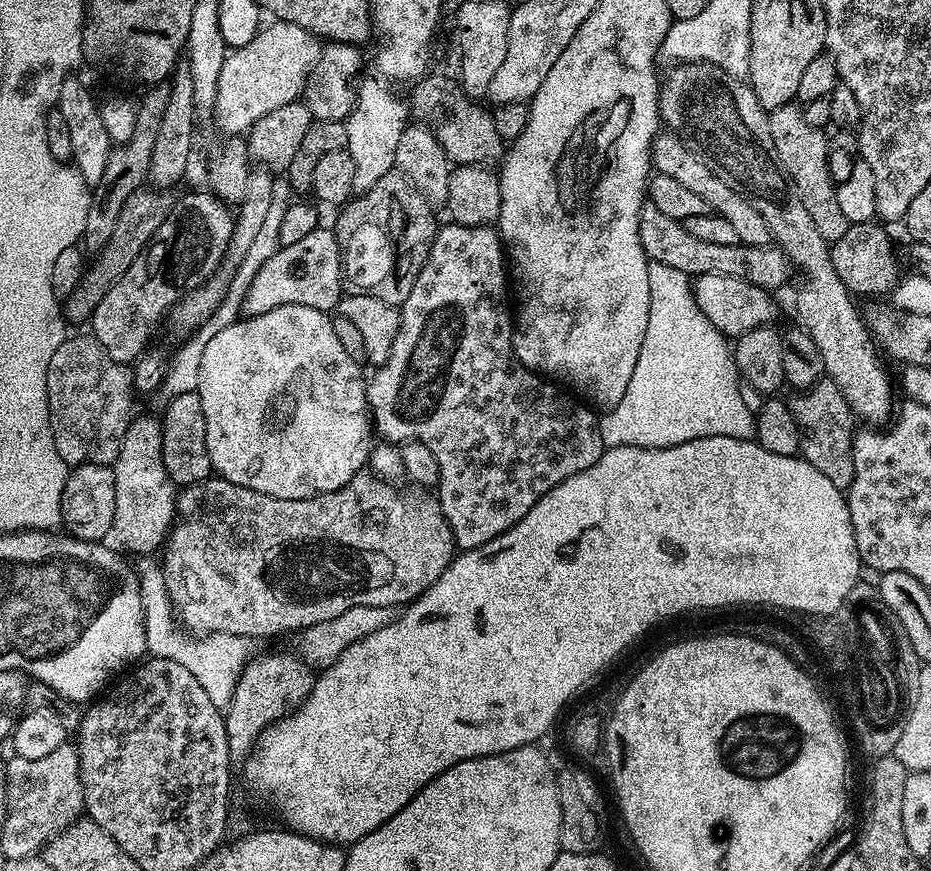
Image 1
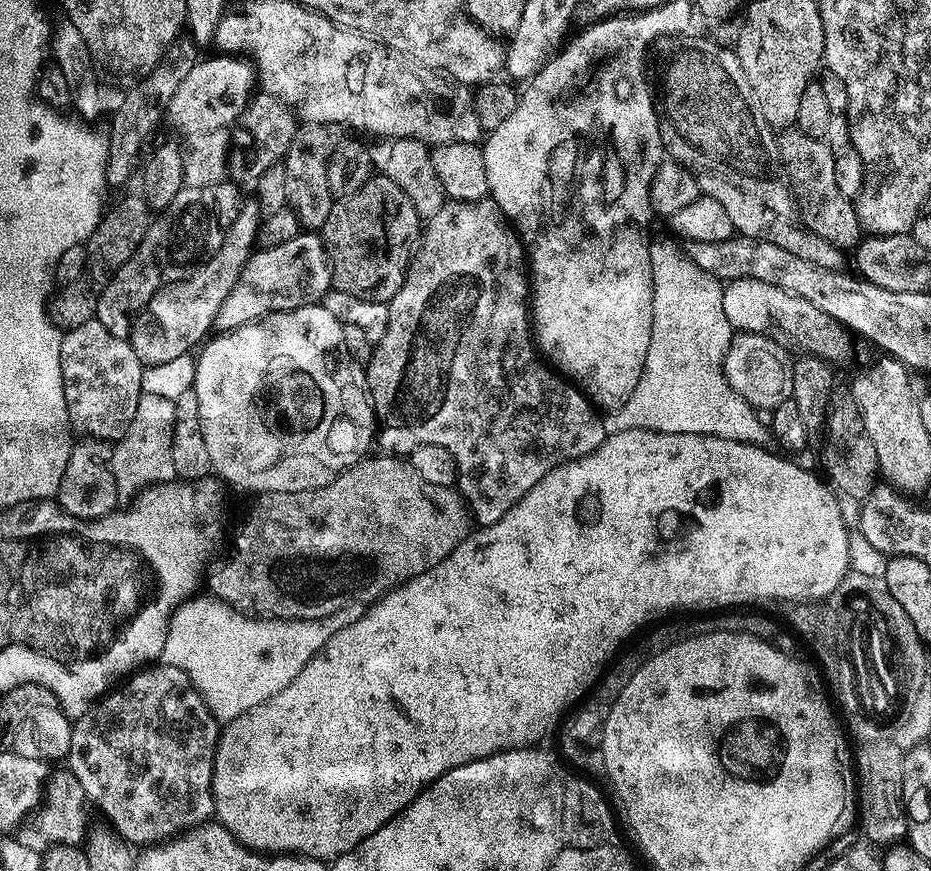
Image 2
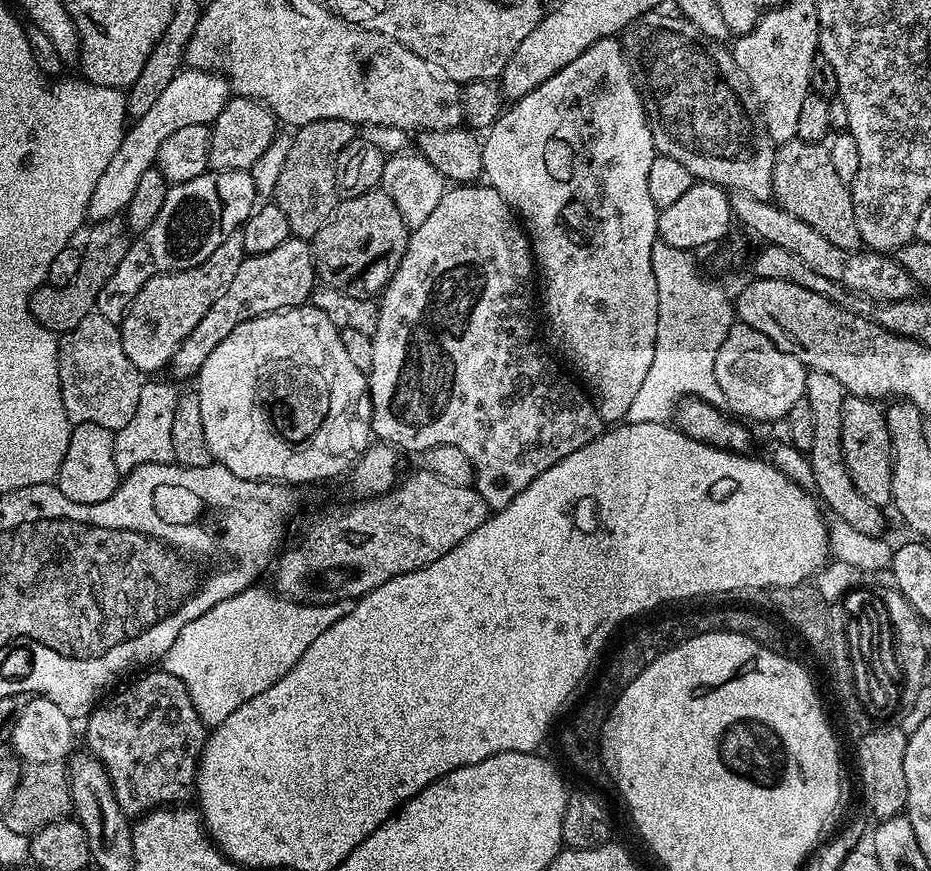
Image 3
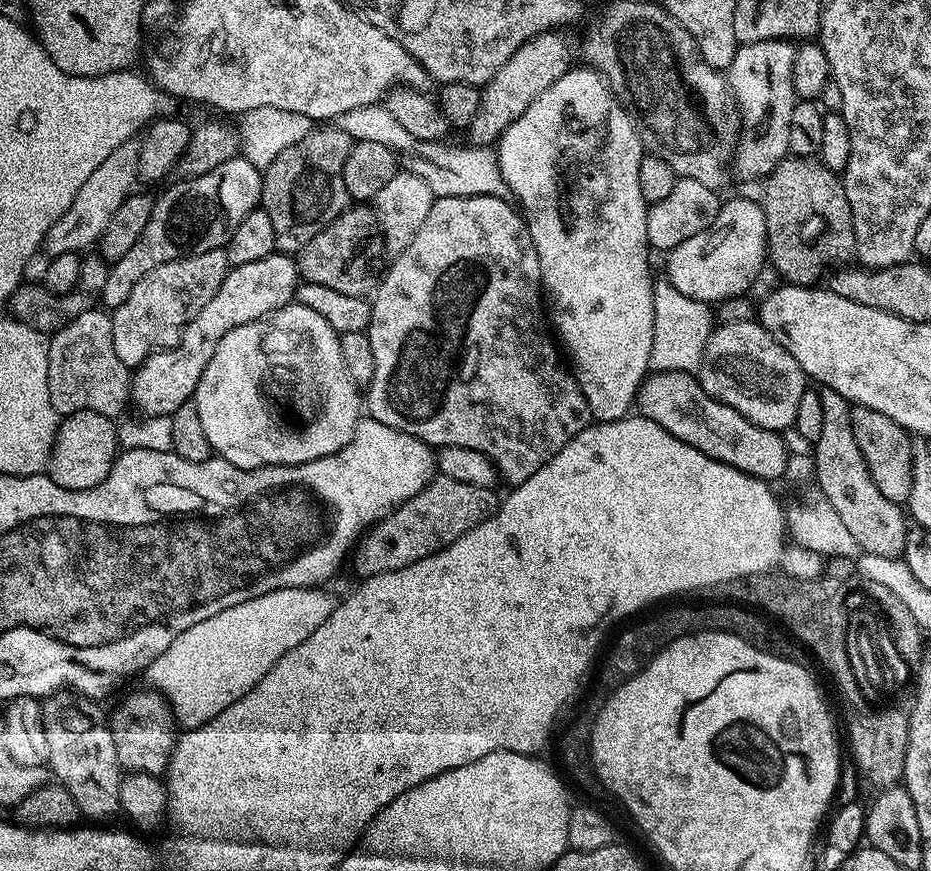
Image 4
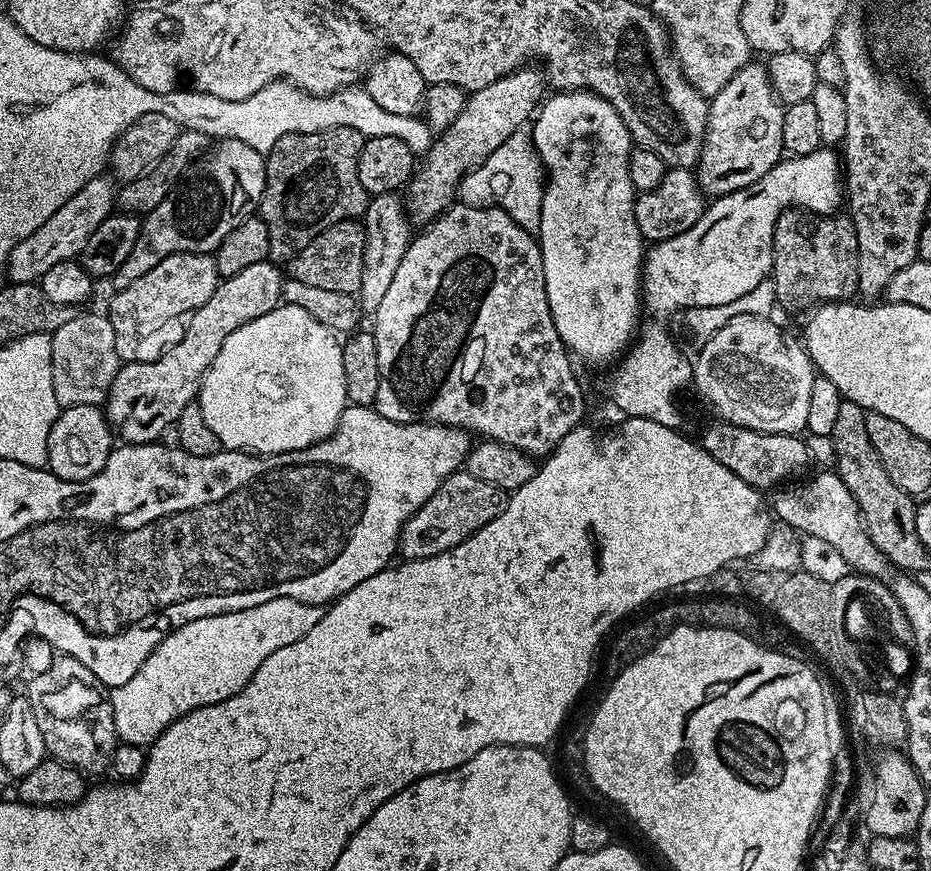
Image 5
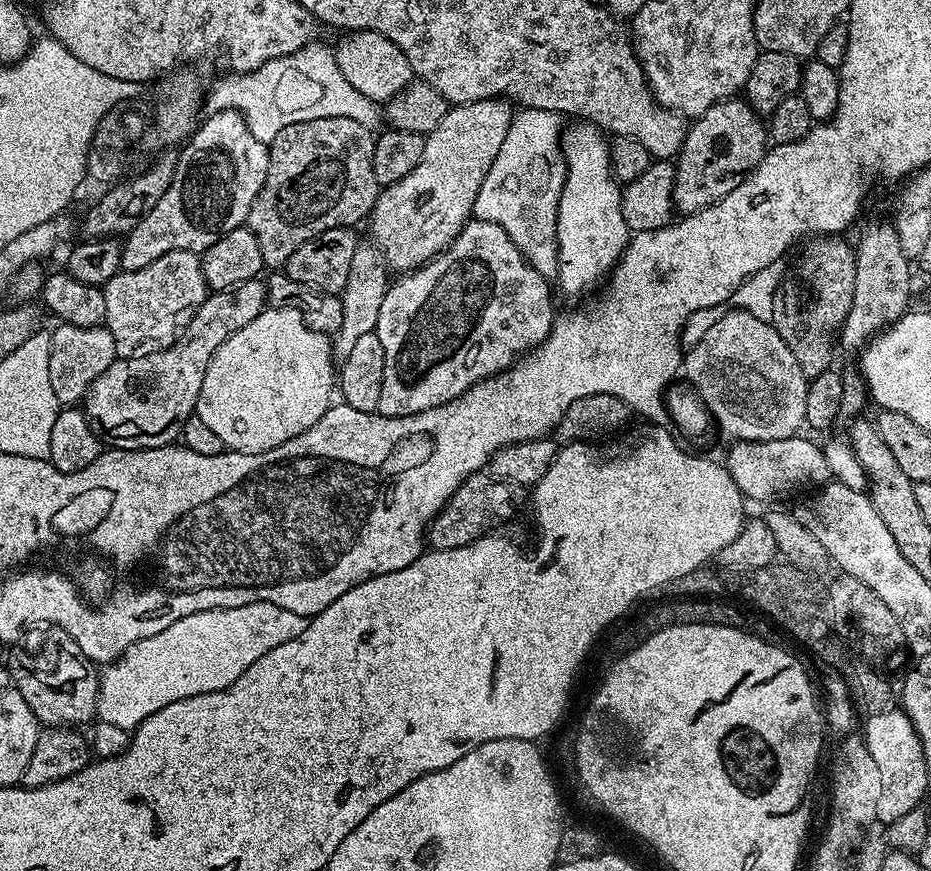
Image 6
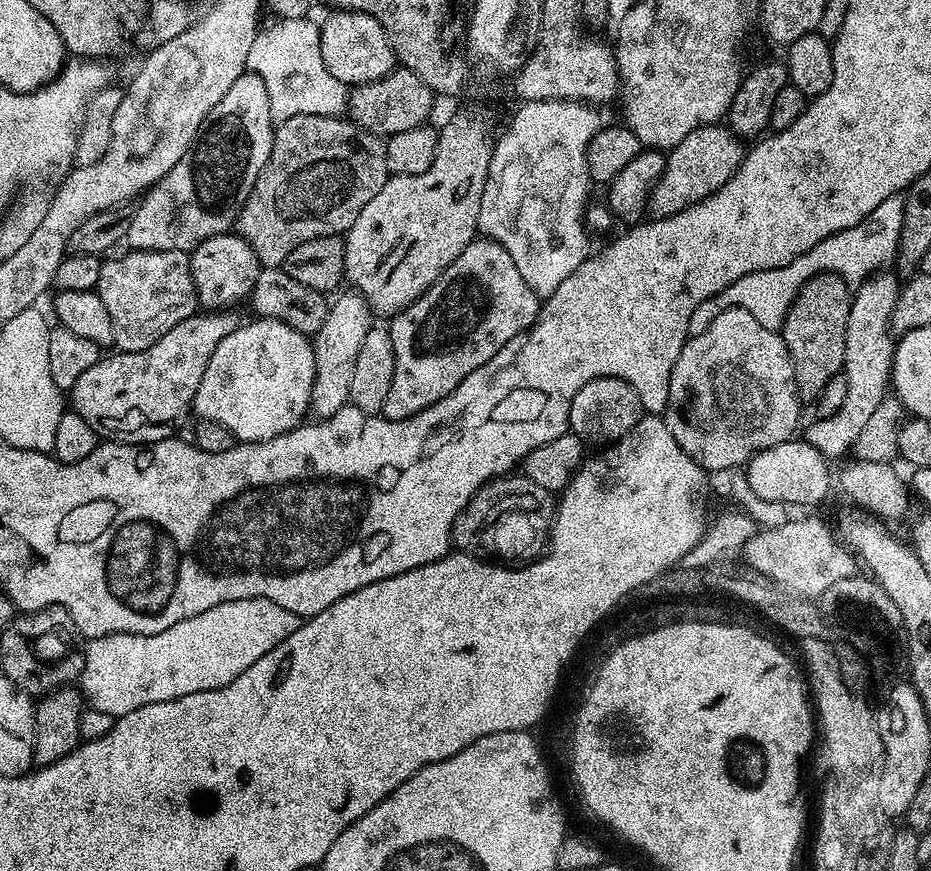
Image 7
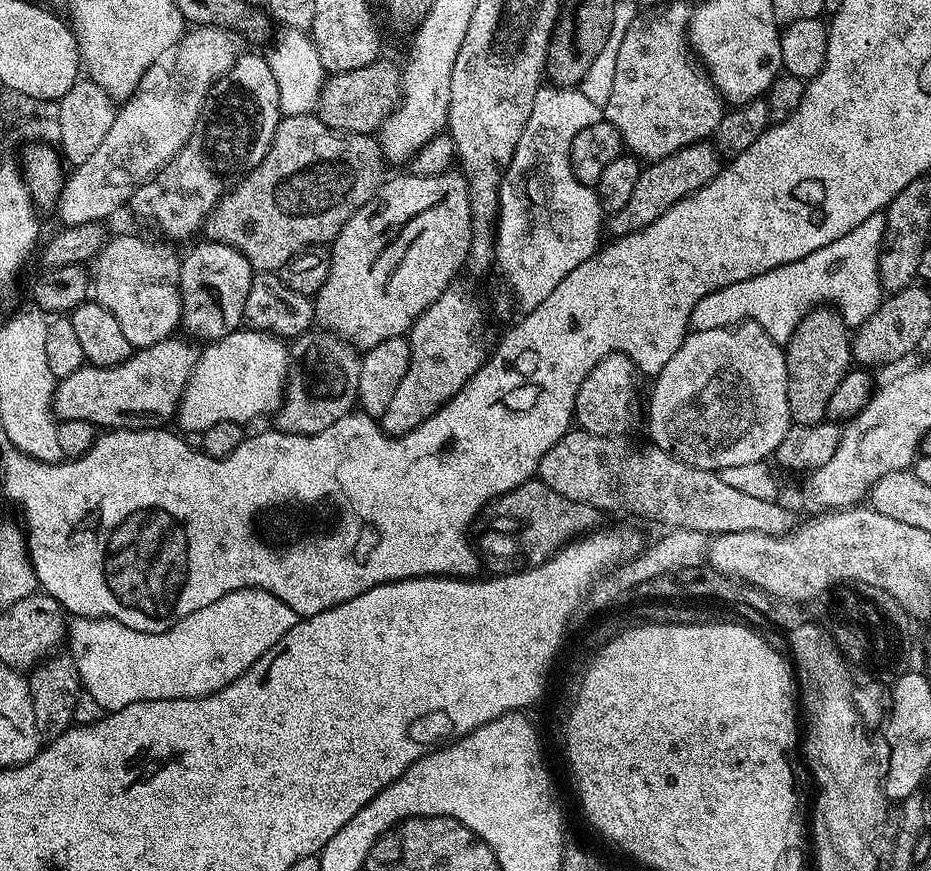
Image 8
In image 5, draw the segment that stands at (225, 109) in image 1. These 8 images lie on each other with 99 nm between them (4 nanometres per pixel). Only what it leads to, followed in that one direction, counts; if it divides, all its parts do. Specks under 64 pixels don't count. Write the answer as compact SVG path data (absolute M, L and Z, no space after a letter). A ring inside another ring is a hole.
M107 175L94 177L86 182L86 186L82 186L82 190L78 190L78 194L74 194L74 198L70 198L70 202L66 202L66 206L58 206L58 210L54 210L54 214L50 214L50 218L46 218L46 222L42 222L42 226L30 234L30 238L22 238L22 242L10 250L7 279L14 284L34 284L57 262L77 259L90 234L94 234L98 225L114 211L118 192L115 187L112 189L111 183L113 181Z

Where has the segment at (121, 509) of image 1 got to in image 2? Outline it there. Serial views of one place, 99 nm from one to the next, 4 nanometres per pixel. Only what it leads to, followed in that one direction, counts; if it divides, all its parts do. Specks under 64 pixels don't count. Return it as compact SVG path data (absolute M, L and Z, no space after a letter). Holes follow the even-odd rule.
M142 394L134 417L123 438L112 449L111 472L114 474L117 499L131 501L143 490L173 483L177 477L171 451L173 450L173 422L175 401L160 396Z

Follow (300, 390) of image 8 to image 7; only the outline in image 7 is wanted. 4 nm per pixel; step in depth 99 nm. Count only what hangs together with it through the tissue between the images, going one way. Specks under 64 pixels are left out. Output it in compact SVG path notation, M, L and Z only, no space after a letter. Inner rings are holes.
M355 290L347 291L341 291L335 297L337 300L331 301L326 322L322 322L322 330L318 330L316 335L311 337L316 373L310 412L316 418L332 416L349 403L350 385L354 378L354 365L358 362L358 350L362 347L366 334L374 327L374 313L368 307L368 301Z

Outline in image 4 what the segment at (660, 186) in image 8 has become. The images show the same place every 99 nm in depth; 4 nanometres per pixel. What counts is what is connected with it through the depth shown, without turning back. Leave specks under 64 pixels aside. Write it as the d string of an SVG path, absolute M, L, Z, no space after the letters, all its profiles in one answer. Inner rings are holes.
M763 40L739 45L726 79L743 120L742 135L736 146L734 172L748 180L767 178L789 155L790 118L798 102L794 90L794 60L797 45L792 40Z

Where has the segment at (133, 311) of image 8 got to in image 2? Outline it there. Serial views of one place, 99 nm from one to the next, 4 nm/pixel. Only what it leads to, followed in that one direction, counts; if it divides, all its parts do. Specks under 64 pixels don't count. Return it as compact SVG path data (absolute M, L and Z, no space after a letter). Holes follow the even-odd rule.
M249 198L245 204L243 201L236 209L232 225L224 229L222 246L218 246L214 255L201 268L195 269L190 278L169 284L150 298L147 306L132 321L130 343L141 362L146 366L172 362L174 358L191 353L213 331L211 328L216 324L222 301L230 290L234 290L246 262L257 247L261 223L260 201L255 198Z

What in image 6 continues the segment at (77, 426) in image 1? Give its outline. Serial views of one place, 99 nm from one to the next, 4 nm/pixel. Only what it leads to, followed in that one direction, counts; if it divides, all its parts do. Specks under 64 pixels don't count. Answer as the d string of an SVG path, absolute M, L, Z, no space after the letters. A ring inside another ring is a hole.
M60 324L56 329L52 328L50 333L50 387L54 390L54 398L58 398L62 406L79 405L90 390L94 378L98 378L98 374L106 374L106 370L118 358L114 346L114 334L110 334L107 326L87 328L73 324Z

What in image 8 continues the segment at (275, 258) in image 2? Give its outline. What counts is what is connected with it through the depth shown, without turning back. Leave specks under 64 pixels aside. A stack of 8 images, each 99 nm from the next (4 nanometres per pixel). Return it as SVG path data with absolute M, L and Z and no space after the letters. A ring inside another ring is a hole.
M169 338L154 346L146 346L133 351L132 357L126 362L115 364L109 368L99 368L93 364L85 363L84 367L74 370L74 374L59 377L55 381L56 389L52 395L52 410L57 421L90 422L100 430L163 428L171 425L175 421L180 399L186 390L186 382L190 382L190 374L201 353L201 349L191 339L176 339Z

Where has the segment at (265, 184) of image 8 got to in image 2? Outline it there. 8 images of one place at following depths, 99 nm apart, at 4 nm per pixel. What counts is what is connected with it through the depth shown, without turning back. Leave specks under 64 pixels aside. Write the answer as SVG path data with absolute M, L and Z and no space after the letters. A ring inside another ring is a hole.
M310 122L301 123L294 134L294 142L290 142L290 150L282 161L286 174L287 207L292 209L305 229L323 229L326 218L330 218L334 197L330 184L326 182L326 170L334 150L345 138L346 132L341 125Z

